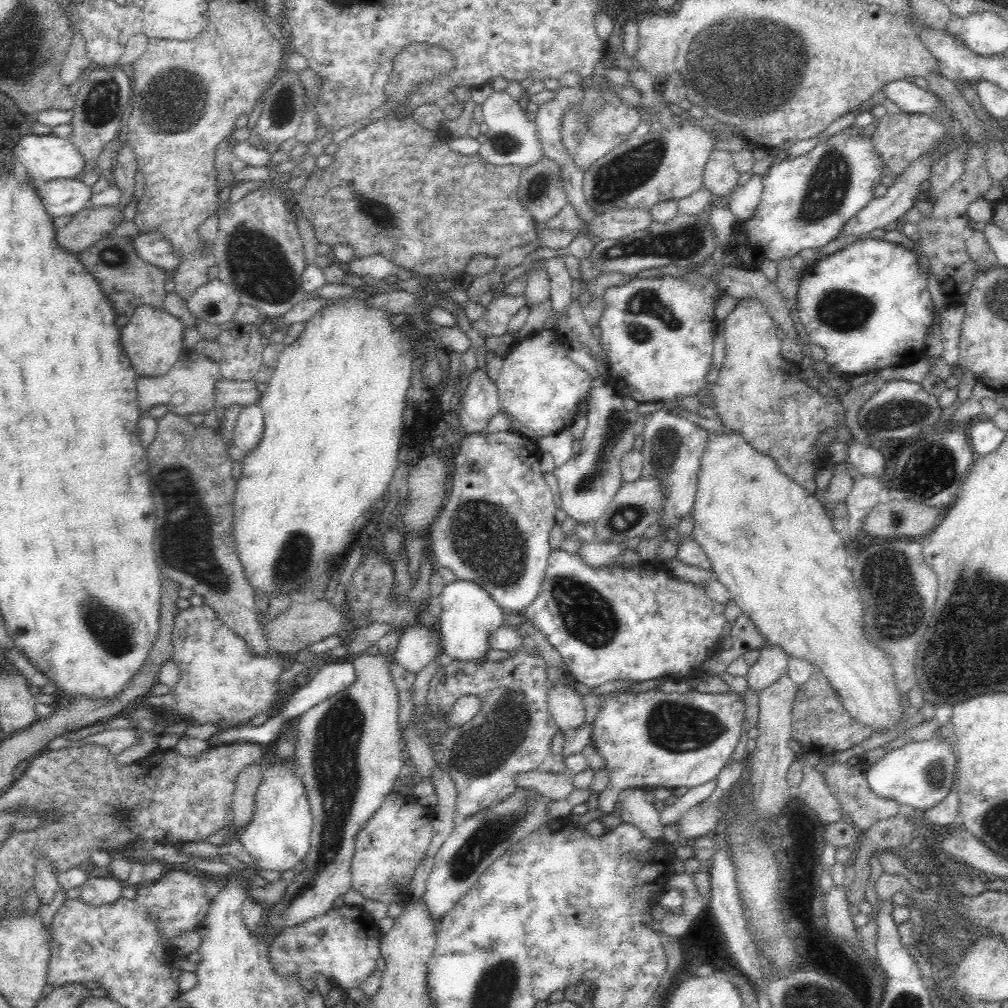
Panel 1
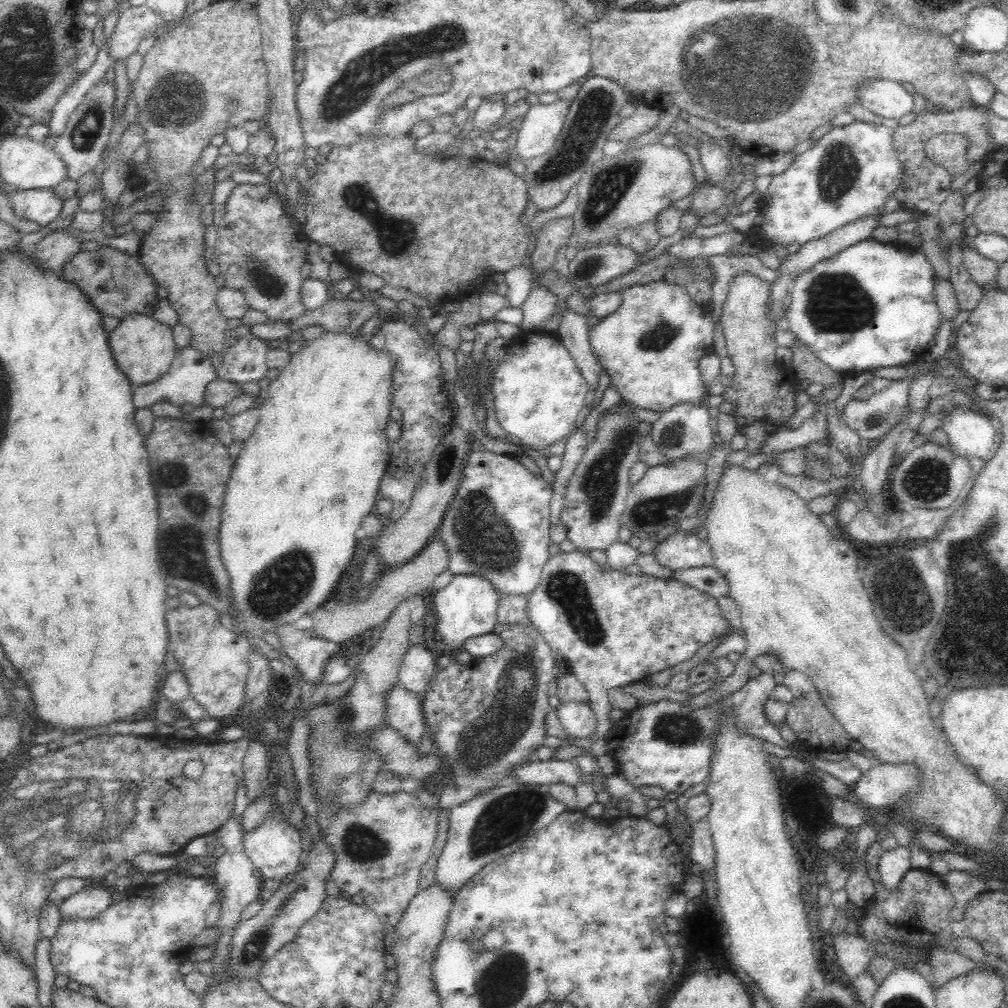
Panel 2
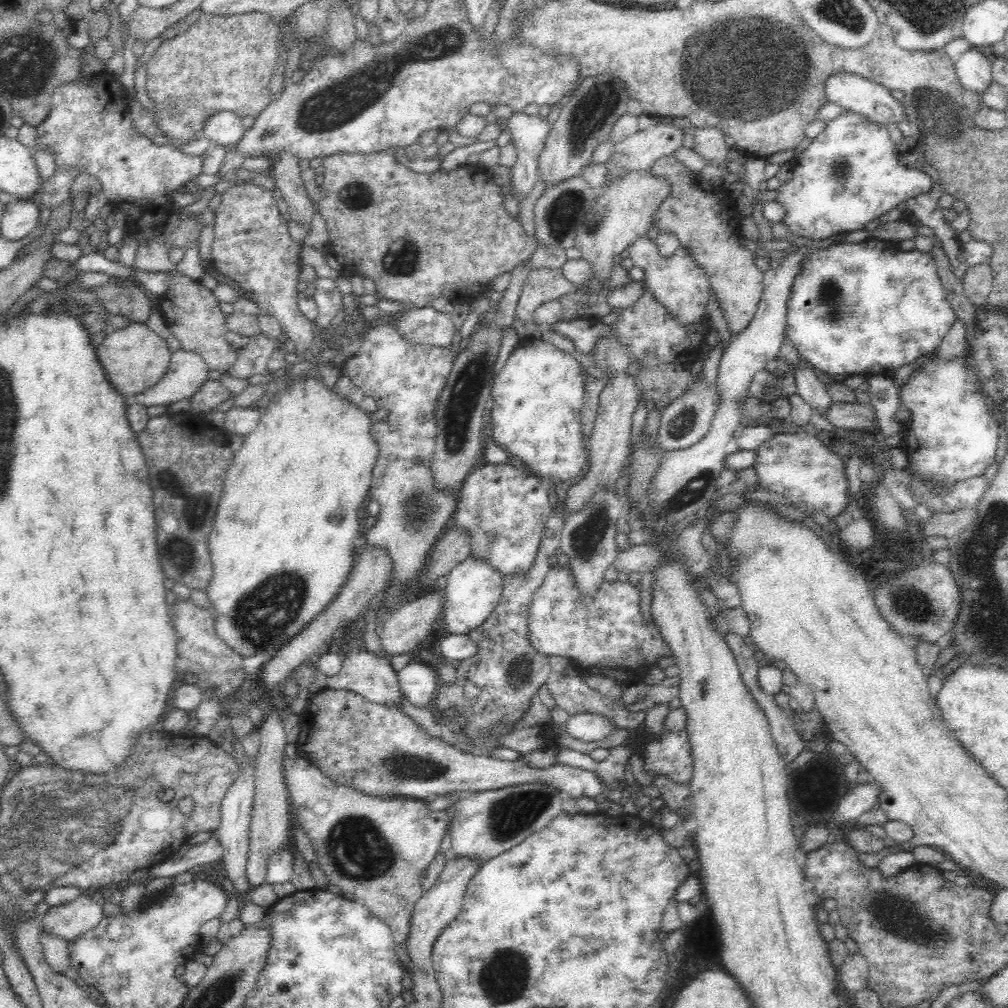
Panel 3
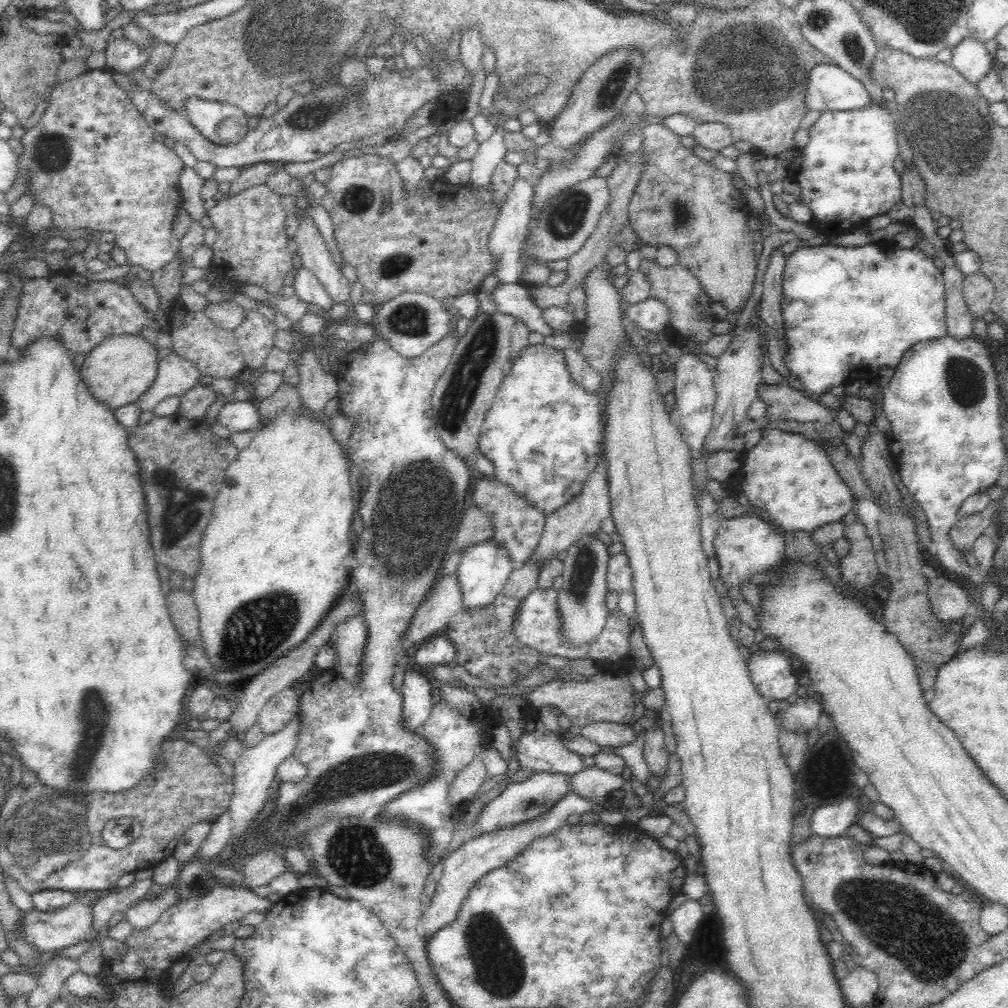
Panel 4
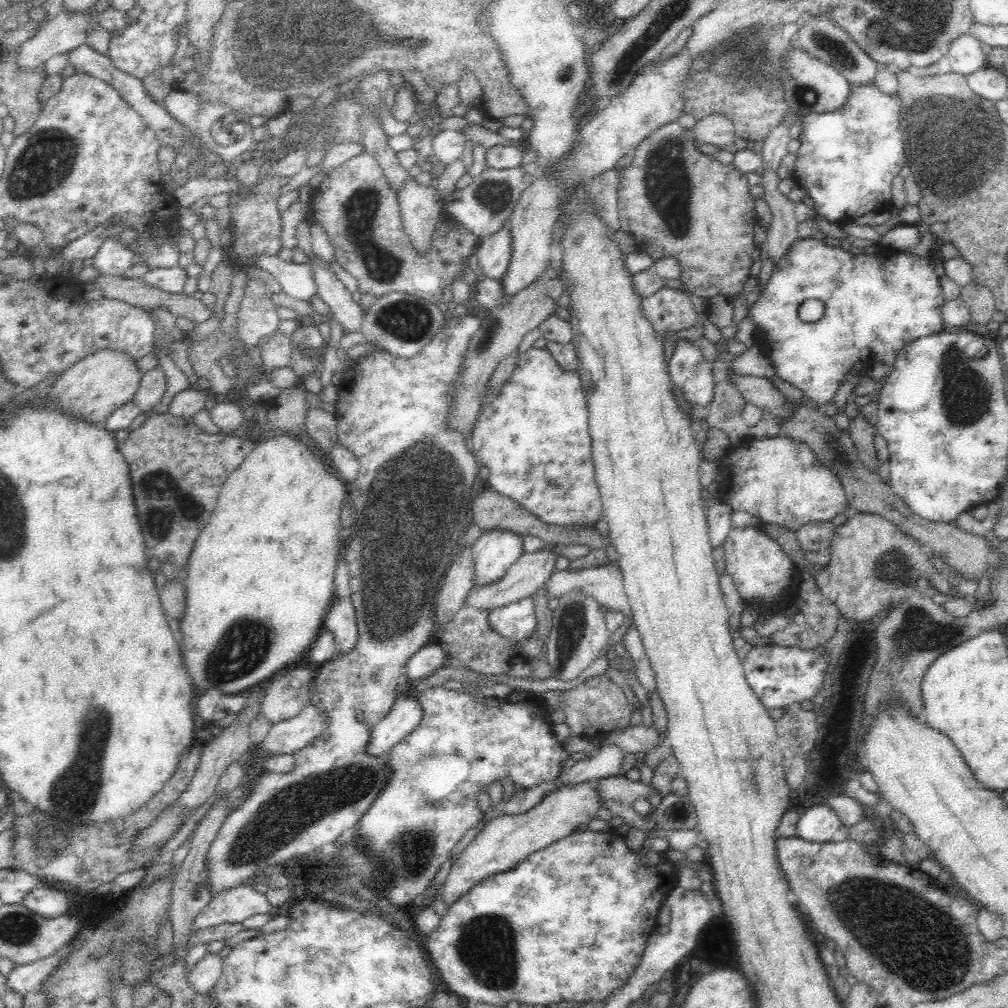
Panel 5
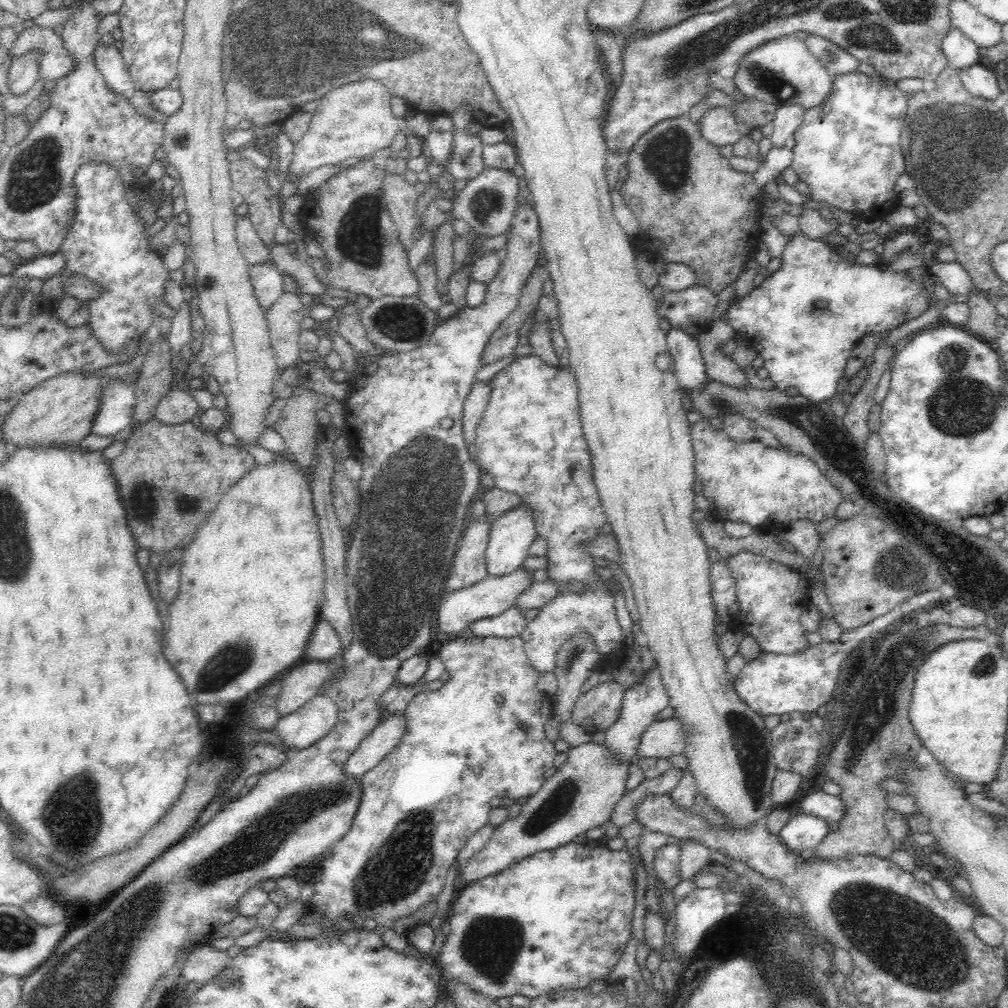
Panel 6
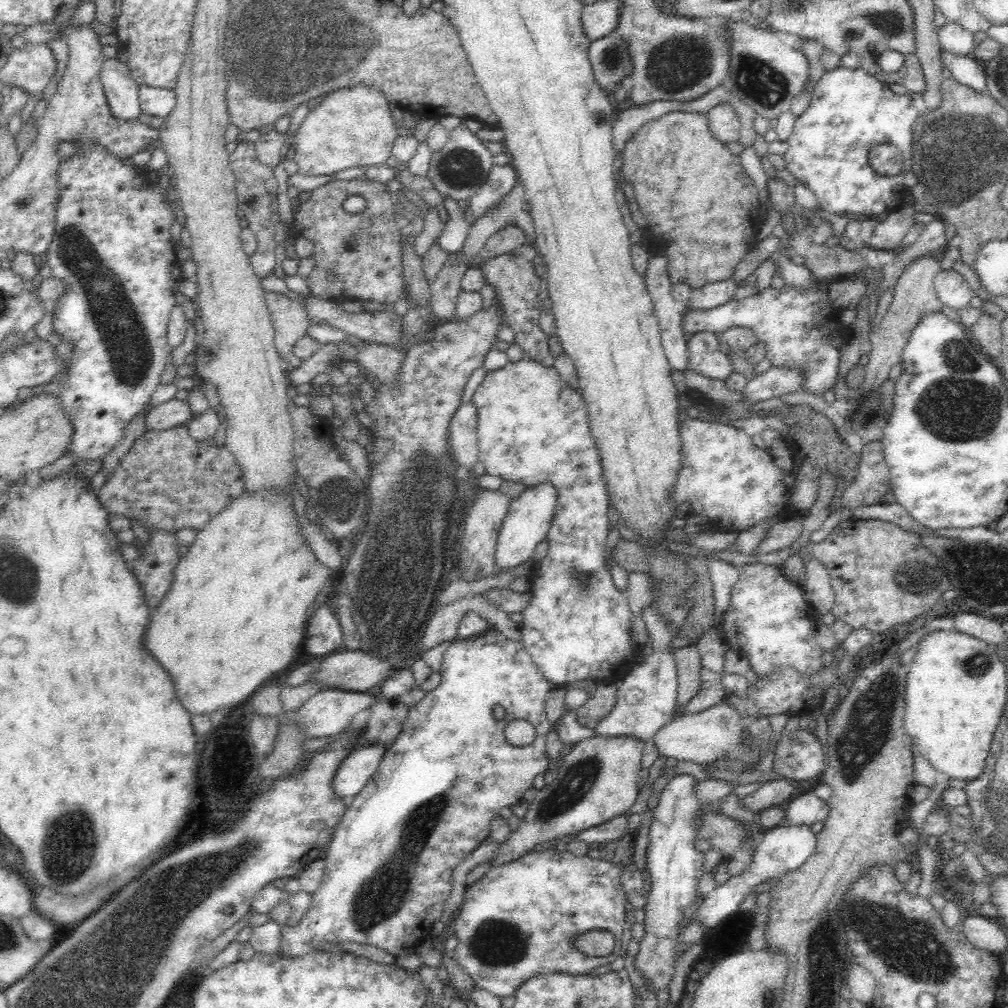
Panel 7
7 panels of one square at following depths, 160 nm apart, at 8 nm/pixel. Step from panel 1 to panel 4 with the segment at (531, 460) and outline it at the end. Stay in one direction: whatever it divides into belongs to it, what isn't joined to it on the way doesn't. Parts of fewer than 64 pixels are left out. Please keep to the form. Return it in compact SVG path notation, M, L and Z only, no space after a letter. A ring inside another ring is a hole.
M493 476L484 477L476 482L474 494L469 496L468 502L473 502L476 507L492 516L493 526L496 527L496 533L493 539L499 542L505 550L508 551L513 562L513 567L517 569L536 550L542 533L544 533L546 516L537 510L536 506L531 506L528 501L520 496L502 482L499 482Z

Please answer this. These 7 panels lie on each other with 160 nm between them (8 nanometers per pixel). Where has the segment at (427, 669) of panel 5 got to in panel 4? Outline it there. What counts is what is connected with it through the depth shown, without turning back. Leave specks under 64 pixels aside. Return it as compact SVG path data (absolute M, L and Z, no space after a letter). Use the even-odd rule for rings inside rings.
M440 633L439 637L428 640L419 648L415 655L415 668L425 671L429 666L452 664L456 656L455 644Z

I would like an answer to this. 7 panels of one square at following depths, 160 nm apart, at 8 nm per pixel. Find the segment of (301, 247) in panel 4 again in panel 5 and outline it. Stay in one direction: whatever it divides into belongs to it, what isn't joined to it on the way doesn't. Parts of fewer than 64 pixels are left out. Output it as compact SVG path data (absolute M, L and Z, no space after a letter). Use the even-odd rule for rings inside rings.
M322 259L311 264L317 294L331 310L330 316L340 323L345 334L361 330L365 309L352 299L348 289Z

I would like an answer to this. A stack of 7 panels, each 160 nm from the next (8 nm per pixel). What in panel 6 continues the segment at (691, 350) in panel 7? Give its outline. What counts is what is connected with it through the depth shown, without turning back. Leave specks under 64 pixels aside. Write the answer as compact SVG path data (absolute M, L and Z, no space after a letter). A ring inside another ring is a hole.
M717 319L708 324L697 336L700 355L704 361L706 376L728 386L748 386L744 371L722 352L722 346L733 338L735 330L728 321Z

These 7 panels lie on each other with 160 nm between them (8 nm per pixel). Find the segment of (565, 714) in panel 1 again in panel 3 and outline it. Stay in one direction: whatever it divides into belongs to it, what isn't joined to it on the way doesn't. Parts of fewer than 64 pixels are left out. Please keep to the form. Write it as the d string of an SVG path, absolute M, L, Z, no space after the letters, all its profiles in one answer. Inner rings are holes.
M588 712L570 715L565 726L570 736L589 744L603 741L617 730L606 717Z

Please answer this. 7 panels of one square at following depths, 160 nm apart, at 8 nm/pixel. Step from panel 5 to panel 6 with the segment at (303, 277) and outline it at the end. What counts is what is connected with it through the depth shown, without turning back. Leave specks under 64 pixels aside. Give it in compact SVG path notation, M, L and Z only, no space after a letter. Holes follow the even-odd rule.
M239 217L237 220L235 237L246 263L250 265L258 264L270 259L271 252L265 248L248 217Z

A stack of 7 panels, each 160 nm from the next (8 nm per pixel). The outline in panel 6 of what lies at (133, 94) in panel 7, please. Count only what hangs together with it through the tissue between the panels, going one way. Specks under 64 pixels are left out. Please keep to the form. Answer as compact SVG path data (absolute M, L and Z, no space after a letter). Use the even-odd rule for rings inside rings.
M100 46L94 52L95 65L103 76L106 86L110 91L128 101L137 90L131 76L129 75L126 63L116 46Z

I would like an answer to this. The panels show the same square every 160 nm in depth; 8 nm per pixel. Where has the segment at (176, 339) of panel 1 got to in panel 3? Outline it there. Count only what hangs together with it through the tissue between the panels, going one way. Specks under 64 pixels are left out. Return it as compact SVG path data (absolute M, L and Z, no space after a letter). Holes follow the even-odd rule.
M131 323L125 328L111 330L95 350L96 357L98 357L98 361L100 361L100 365L102 365L104 373L106 373L106 379L112 383L112 387L124 397L124 400L152 388L168 370L171 356L166 340L150 331L144 323Z

